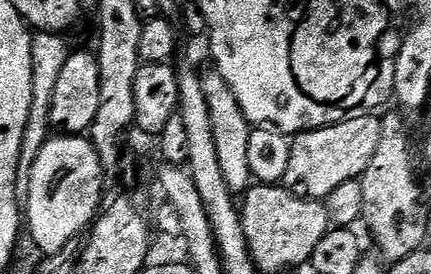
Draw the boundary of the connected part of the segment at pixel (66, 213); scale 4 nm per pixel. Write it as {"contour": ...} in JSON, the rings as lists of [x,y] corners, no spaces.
{"contour":[[[54,135],[44,143],[40,155],[36,155],[35,165],[32,166],[32,187],[28,191],[28,203],[24,206],[24,221],[28,229],[30,225],[30,237],[43,249],[43,254],[59,253],[75,240],[73,237],[82,228],[85,230],[97,218],[103,204],[102,177],[104,178],[104,170],[94,144],[85,136]]]}

